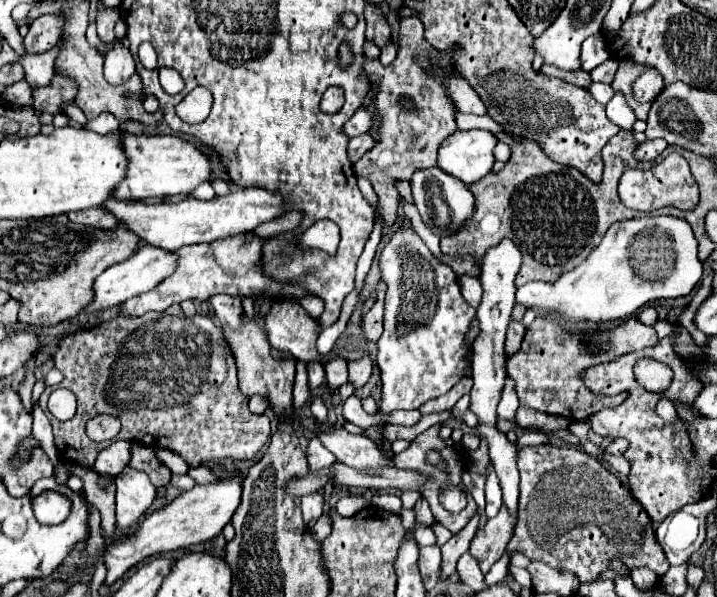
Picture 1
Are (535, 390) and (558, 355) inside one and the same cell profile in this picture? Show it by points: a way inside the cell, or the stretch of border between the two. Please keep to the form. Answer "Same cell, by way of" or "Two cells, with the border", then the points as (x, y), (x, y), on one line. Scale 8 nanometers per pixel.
Same cell, by way of (543, 369)

